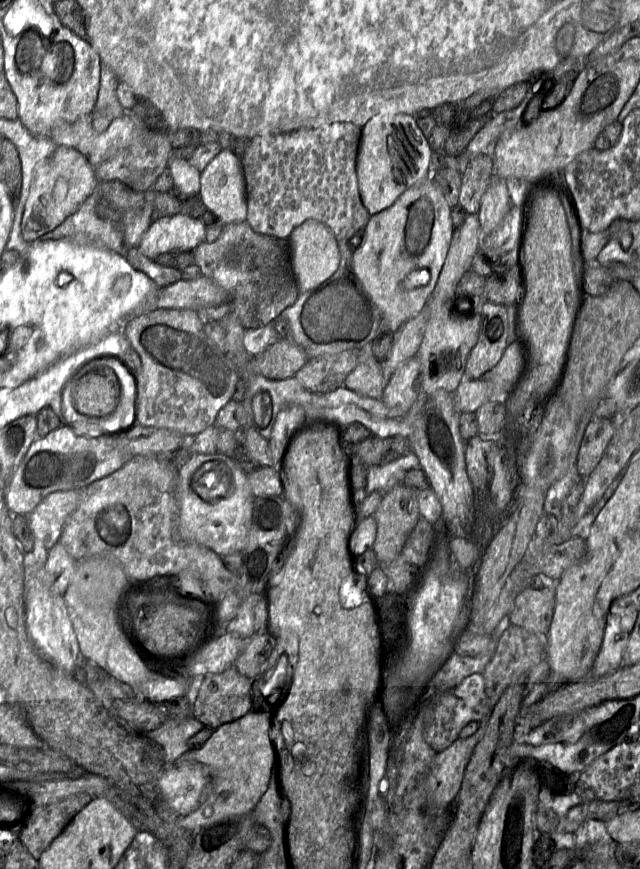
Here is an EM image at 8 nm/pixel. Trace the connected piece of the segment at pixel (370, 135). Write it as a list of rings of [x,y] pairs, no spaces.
[[[376,115],[362,128],[355,169],[361,201],[369,214],[390,207],[408,188],[432,175],[432,149],[413,116]]]

